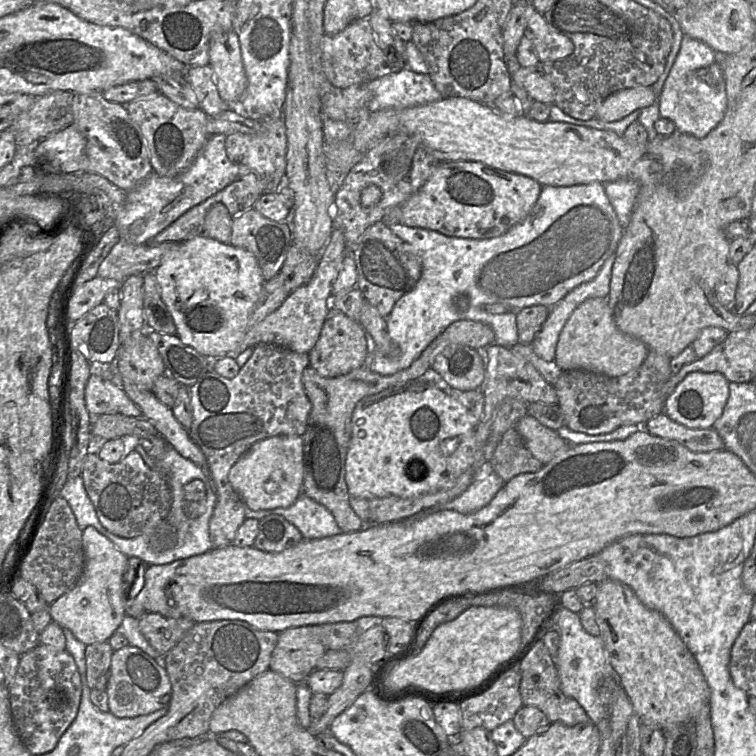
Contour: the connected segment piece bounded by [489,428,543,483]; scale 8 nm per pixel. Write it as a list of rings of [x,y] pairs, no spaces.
[[[515,428],[509,429],[500,438],[489,462],[505,483],[519,474],[536,472],[543,466],[532,455],[524,438]]]

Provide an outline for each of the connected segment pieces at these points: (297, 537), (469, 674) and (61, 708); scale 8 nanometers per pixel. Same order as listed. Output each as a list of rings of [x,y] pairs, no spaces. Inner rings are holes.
[[[270,514],[259,520],[253,547],[267,553],[280,553],[303,540],[301,532],[283,516]]]
[[[470,607],[456,619],[439,625],[425,645],[393,663],[380,678],[380,690],[392,695],[407,687],[446,692],[475,686],[520,648],[522,626],[523,616],[515,607]]]
[[[39,644],[21,655],[14,681],[8,686],[10,708],[16,731],[31,755],[51,752],[75,720],[81,702],[81,678],[73,657]]]

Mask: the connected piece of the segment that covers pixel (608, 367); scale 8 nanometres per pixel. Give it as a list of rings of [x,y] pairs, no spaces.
[[[590,298],[574,310],[563,327],[554,360],[562,371],[581,369],[618,377],[639,368],[648,352],[648,347],[641,340],[619,330],[608,298]]]

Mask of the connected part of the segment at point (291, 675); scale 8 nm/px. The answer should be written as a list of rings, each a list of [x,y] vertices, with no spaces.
[[[318,626],[288,628],[278,633],[269,670],[295,684],[304,682],[326,652],[318,636]]]

